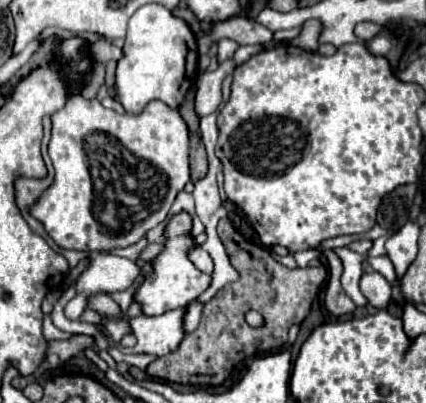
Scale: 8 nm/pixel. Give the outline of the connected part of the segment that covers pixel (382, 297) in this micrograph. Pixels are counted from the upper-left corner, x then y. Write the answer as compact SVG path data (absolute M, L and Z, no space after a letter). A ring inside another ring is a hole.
M364 272L360 278L360 290L368 298L368 302L376 308L386 308L392 296L392 286L390 282L378 274L378 272Z

